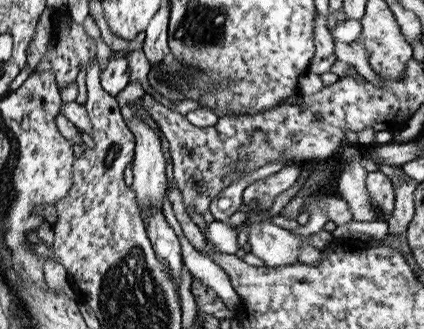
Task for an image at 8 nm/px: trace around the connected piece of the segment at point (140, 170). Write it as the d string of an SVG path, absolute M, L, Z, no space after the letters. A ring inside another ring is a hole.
M123 105L121 115L127 121L127 127L131 127L131 133L135 137L135 157L133 157L133 163L131 163L131 171L133 171L131 189L135 193L135 197L137 197L137 207L139 207L139 211L143 215L145 225L147 225L149 217L153 213L161 213L163 197L167 197L167 193L169 193L167 175L165 175L165 157L161 153L161 139L157 137L157 133L153 133L143 121L139 121L129 107L131 105Z

